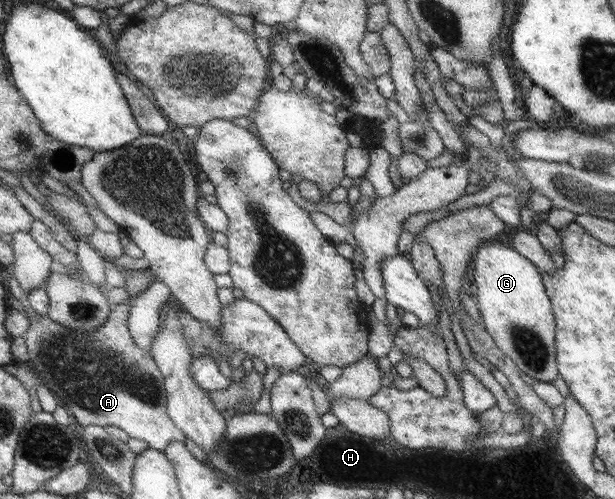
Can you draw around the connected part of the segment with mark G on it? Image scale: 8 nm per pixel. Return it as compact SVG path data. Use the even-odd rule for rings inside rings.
M502 243L481 245L475 252L475 280L470 284L476 295L482 324L491 335L498 349L502 350L517 365L521 373L534 380L553 383L556 371L555 315L548 299L543 276L539 268L516 251Z

